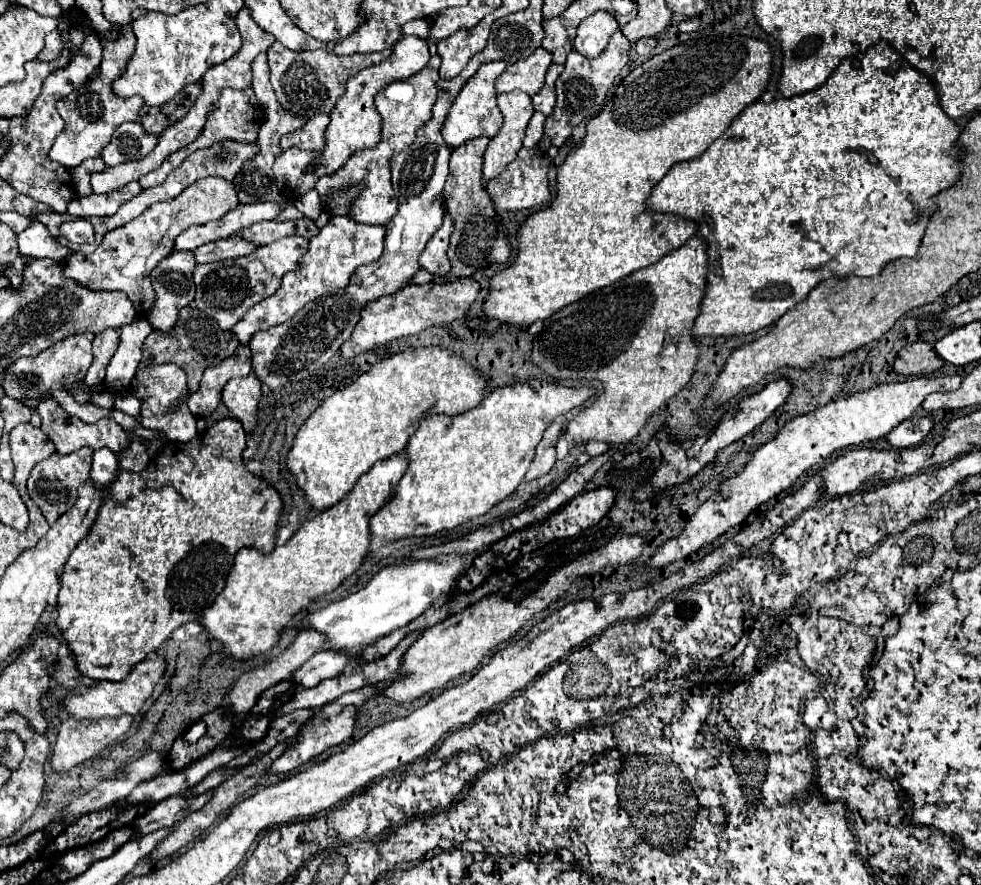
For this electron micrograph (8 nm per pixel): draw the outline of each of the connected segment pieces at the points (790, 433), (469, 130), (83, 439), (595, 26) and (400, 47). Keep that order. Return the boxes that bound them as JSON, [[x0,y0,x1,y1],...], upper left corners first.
[[647,376,961,568],[441,62,507,150],[35,396,129,454],[575,12,619,58],[273,36,429,200]]

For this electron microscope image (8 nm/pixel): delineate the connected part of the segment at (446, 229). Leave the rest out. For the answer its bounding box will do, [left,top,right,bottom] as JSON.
[419,210,455,276]

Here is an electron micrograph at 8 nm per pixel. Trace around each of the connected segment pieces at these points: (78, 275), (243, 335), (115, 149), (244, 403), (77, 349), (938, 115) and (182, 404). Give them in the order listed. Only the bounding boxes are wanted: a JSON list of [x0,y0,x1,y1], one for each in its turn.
[[65,176,241,314],[231,216,385,346],[101,122,157,166],[223,372,261,432],[3,334,93,400],[647,42,959,336],[131,364,197,442]]

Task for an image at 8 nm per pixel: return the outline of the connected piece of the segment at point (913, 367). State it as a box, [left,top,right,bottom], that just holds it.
[893,342,943,376]

